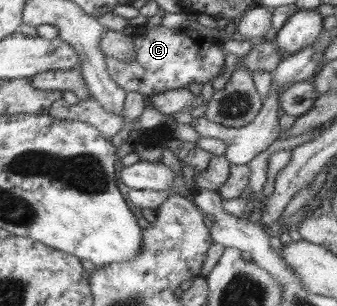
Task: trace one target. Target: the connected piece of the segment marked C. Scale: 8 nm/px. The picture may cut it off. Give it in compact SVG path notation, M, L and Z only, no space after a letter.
M158 25L132 37L137 57L131 63L121 62L105 54L107 74L125 92L139 92L143 96L163 94L168 90L188 89L190 83L204 84L225 72L227 53L213 37L203 37L189 28L173 29Z

